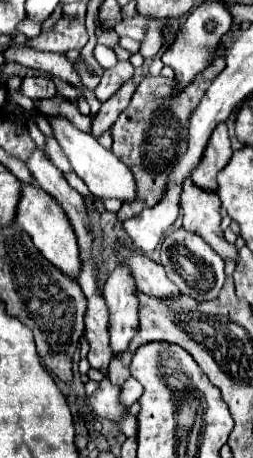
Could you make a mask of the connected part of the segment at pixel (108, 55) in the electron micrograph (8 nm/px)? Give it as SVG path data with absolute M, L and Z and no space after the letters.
M97 45L95 51L93 51L93 55L95 55L95 59L99 61L99 65L101 65L103 69L111 69L111 67L117 65L117 57L115 57L113 49L109 49L109 47L105 47L105 45Z

